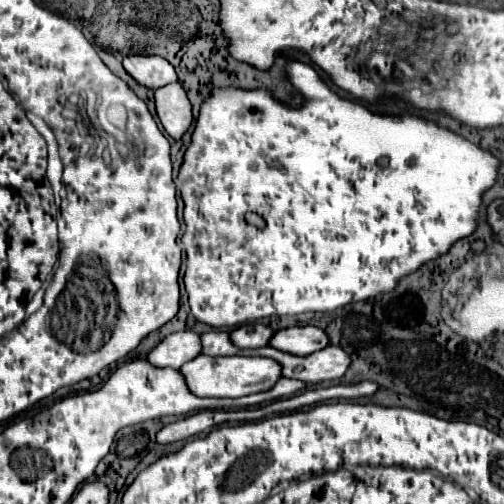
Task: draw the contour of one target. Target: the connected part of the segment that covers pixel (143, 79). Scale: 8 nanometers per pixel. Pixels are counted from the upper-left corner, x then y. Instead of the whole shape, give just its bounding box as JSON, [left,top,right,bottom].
[123,55,177,91]

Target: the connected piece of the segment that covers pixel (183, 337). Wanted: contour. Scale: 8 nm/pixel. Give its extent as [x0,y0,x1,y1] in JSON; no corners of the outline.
[147,331,201,369]

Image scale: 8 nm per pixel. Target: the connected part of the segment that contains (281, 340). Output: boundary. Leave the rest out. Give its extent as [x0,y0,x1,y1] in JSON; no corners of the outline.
[269,325,329,355]

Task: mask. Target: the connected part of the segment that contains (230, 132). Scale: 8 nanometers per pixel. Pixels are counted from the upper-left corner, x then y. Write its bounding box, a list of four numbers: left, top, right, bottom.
[179,61,497,327]

